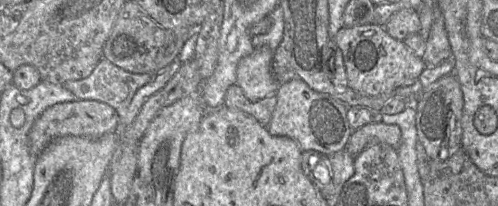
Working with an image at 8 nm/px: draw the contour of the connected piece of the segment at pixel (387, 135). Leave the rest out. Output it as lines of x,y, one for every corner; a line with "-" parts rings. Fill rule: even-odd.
382,121
370,123
352,131
344,149
352,156
357,156
366,147
377,143
385,143
397,149
400,138
399,126

